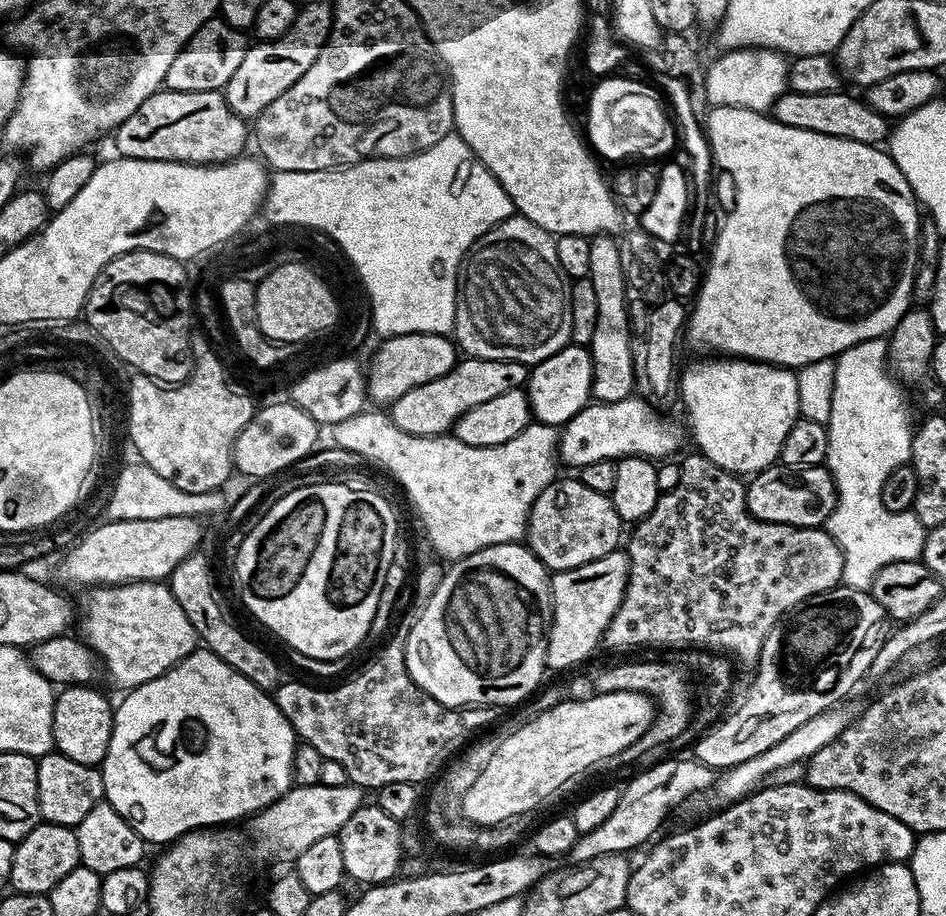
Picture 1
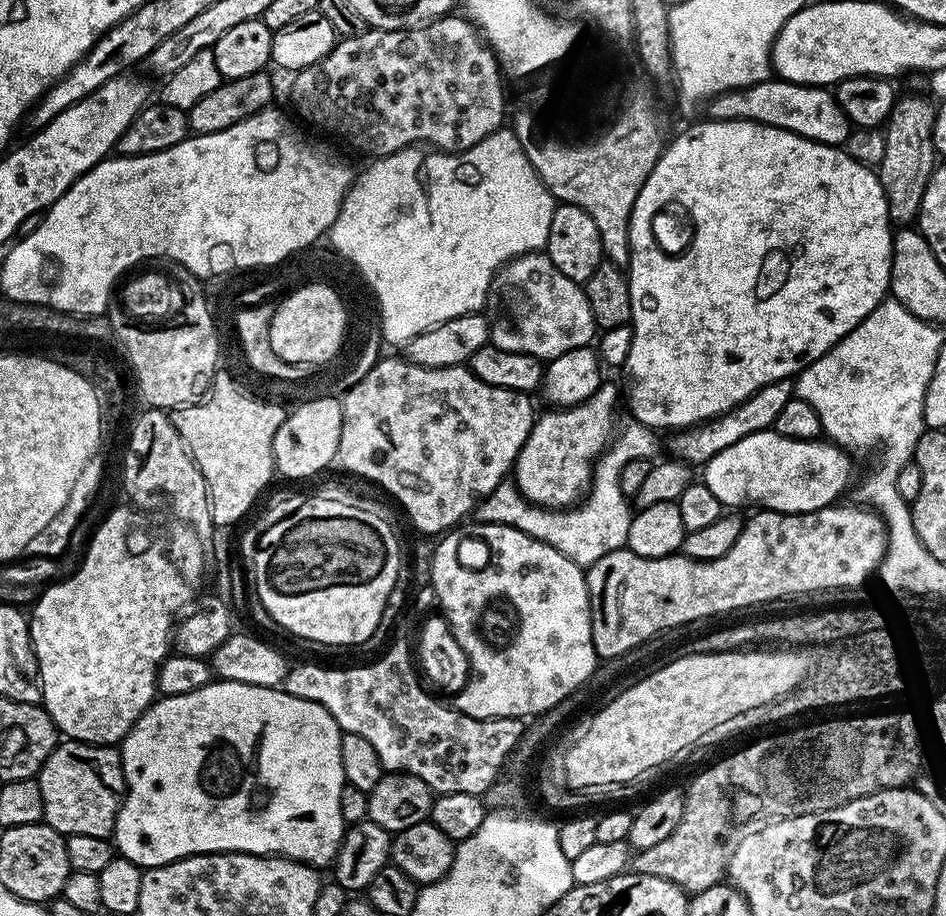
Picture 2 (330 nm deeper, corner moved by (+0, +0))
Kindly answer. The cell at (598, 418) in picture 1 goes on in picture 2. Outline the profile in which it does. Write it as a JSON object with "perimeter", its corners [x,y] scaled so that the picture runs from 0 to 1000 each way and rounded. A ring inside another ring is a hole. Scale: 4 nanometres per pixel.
{"perimeter":[[[836,414],[814,417],[810,422],[803,424],[793,434],[789,434],[784,440],[765,454],[759,454],[747,463],[737,463],[734,467],[721,467],[709,473],[706,480],[706,489],[711,499],[722,502],[725,507],[733,509],[743,509],[747,507],[759,491],[767,491],[767,487],[776,487],[776,483],[784,483],[793,474],[811,472],[815,468],[818,456],[822,456],[822,451],[839,434],[839,419]]]}

